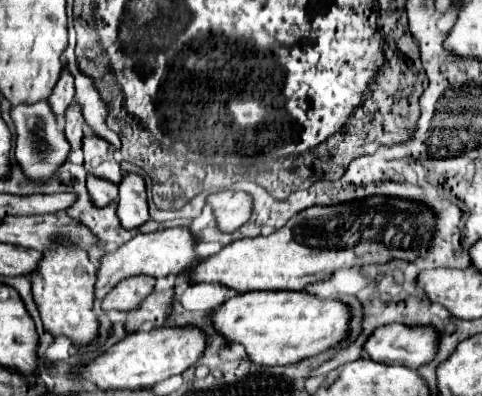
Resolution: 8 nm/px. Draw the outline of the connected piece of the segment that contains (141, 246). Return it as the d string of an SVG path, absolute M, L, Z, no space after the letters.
M180 226L134 236L130 242L126 242L118 250L104 254L102 264L98 268L96 300L102 300L120 280L124 280L128 276L146 274L146 276L162 278L162 276L168 276L168 274L182 274L182 272L186 272L190 268L190 264L198 258L196 244L198 244L198 238L194 236L194 232L190 228L180 228Z

